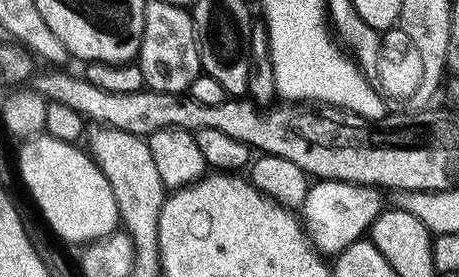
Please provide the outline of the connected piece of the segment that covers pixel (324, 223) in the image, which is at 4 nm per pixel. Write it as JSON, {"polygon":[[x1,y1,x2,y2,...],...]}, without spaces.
{"polygon":[[315,180,310,185,301,205,301,223,304,232,307,233,311,247,316,252,327,258,334,258,358,240,364,239,368,235,371,223,384,211,384,193,378,187,370,184,350,184,340,180]]}

